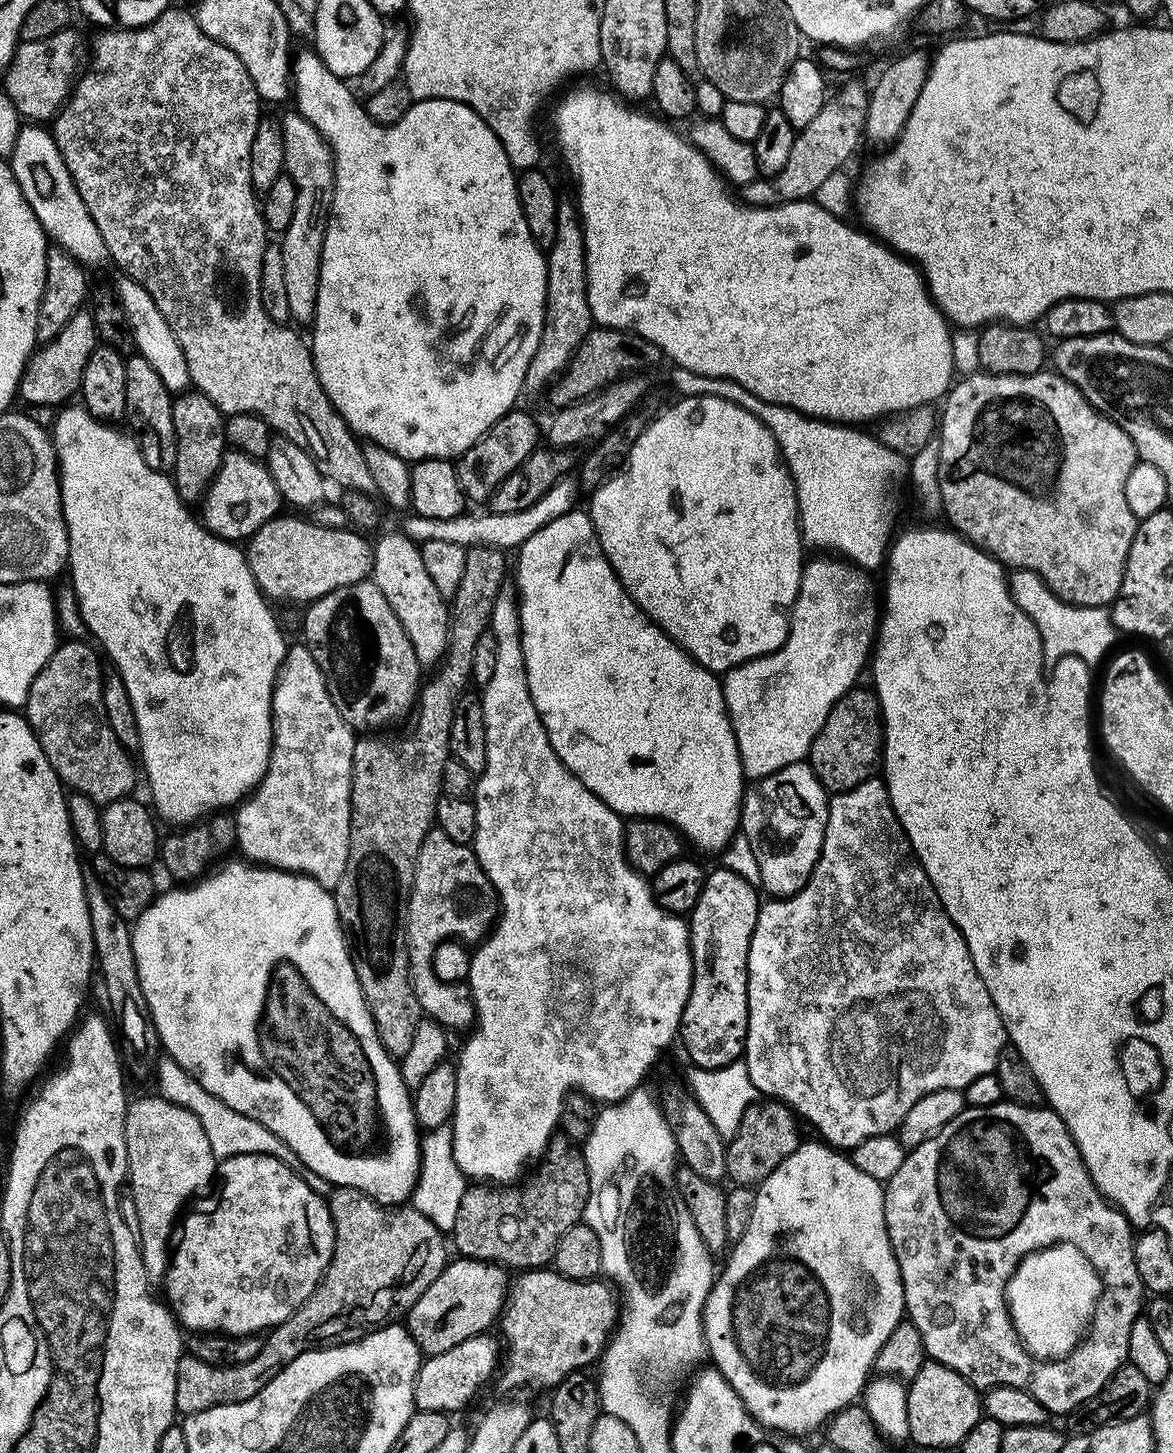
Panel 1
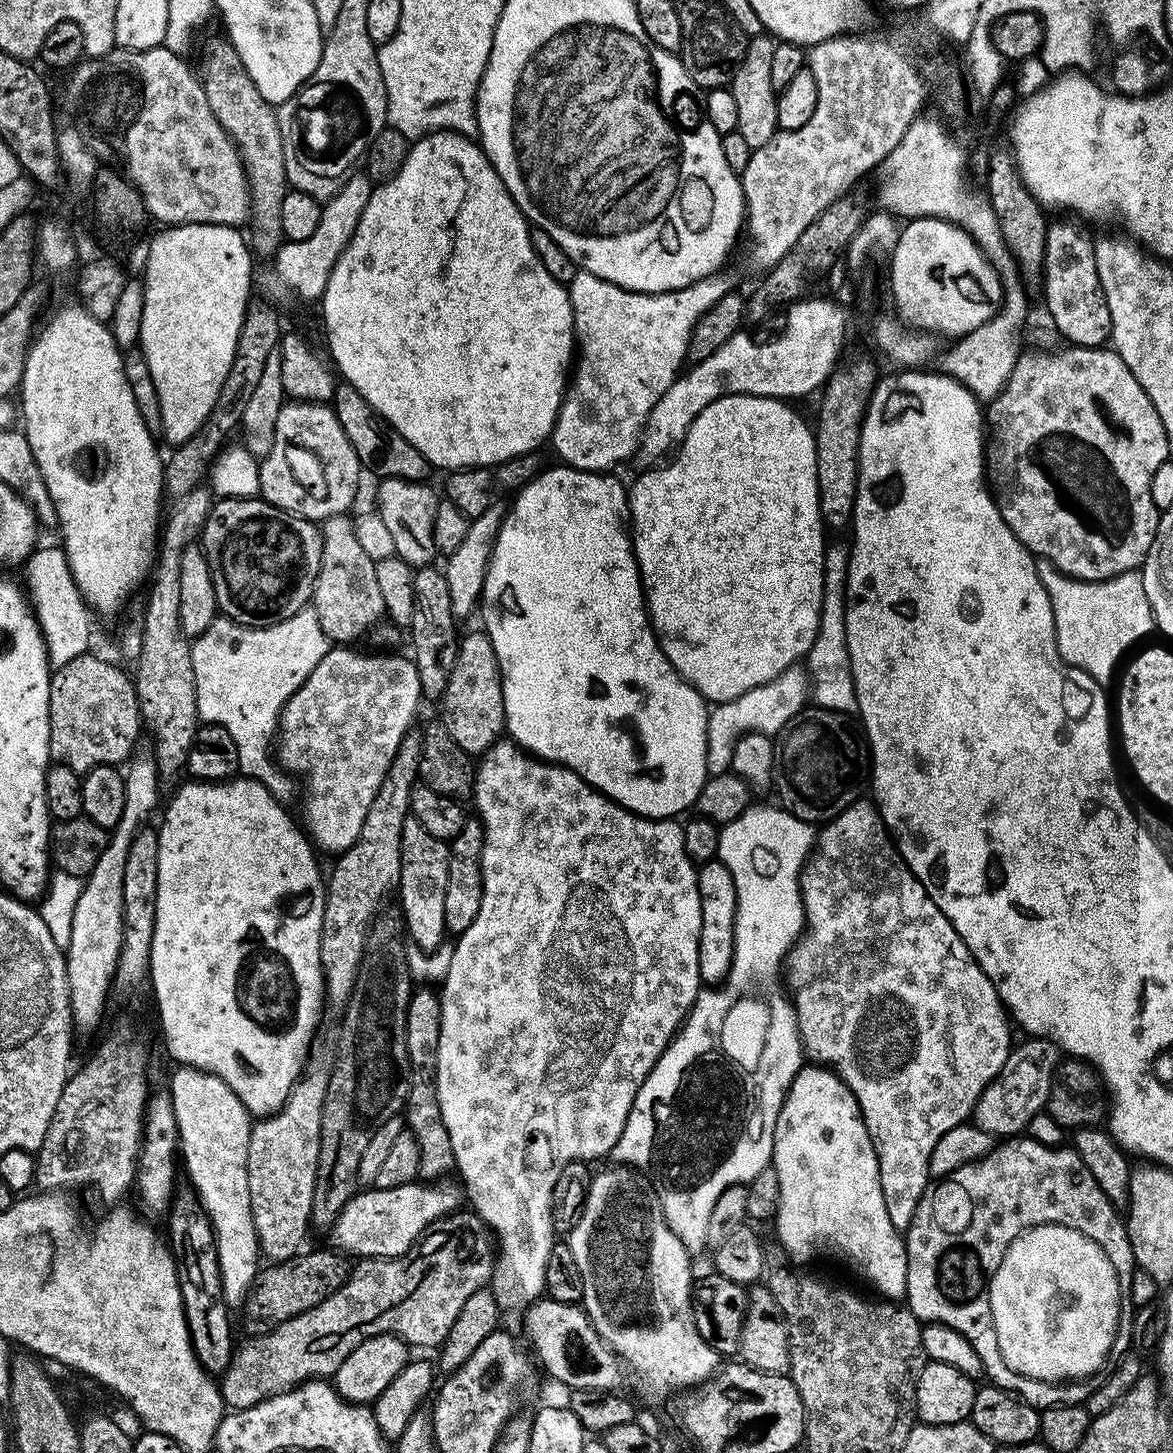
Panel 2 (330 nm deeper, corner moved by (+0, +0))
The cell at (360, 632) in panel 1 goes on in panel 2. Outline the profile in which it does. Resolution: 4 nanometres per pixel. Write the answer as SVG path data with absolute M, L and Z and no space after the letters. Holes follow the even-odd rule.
M348 514L329 516L320 528L322 542L322 566L318 570L318 578L314 586L311 607L318 614L318 622L322 625L322 634L333 645L348 646L359 636L367 637L377 624L381 623L385 615L381 591L378 590L377 575L375 573L377 561L366 558L358 538L354 538L353 517Z

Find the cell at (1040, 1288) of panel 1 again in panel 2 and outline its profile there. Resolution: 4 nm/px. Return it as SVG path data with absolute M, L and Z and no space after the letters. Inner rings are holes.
M1061 1224L1027 1228L1010 1242L987 1286L994 1334L998 1334L998 1350L1002 1350L1002 1358L1010 1370L1035 1380L1067 1382L1092 1378L1088 1376L1109 1363L1108 1355L1120 1328L1122 1285L1102 1246L1086 1238L1086 1234Z

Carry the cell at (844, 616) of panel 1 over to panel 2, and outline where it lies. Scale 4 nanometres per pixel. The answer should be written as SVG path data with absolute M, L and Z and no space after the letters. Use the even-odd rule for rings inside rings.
M803 667L787 668L778 678L750 690L733 700L717 703L708 713L706 726L706 766L709 776L717 776L732 767L732 751L745 732L760 732L775 737L790 718L803 712L810 696L810 677Z

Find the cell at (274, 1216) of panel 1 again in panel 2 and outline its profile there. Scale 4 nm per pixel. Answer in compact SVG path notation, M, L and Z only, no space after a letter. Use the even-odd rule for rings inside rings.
M413 1182L397 1188L372 1186L357 1191L331 1226L331 1247L353 1257L356 1255L356 1258L391 1258L407 1254L435 1220L442 1220L461 1207L461 1189L448 1183L452 1182Z

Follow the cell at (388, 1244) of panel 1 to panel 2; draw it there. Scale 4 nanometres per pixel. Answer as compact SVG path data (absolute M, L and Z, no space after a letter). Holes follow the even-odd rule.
M457 1210L432 1227L412 1245L407 1254L391 1258L364 1258L348 1273L348 1281L326 1302L318 1302L310 1310L282 1322L273 1332L245 1339L245 1344L235 1349L228 1368L218 1380L220 1397L229 1409L249 1408L271 1396L297 1388L305 1380L335 1377L338 1366L346 1362L350 1350L358 1350L366 1338L398 1336L405 1344L439 1349L450 1334L450 1326L458 1318L458 1310L466 1298L479 1288L489 1287L492 1271L496 1269L497 1249L494 1236L484 1219L471 1210Z

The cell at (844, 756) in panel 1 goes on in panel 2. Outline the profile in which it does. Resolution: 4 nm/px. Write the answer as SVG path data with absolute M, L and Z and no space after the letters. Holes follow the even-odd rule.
M819 706L805 707L794 718L782 726L782 730L774 737L774 792L780 795L779 803L785 812L794 814L813 826L823 825L832 820L842 810L861 799L860 792L870 780L870 749L862 735L861 729L852 725L853 717L843 712L835 712Z

